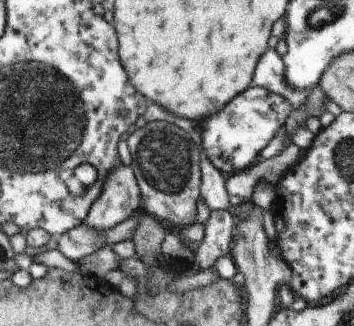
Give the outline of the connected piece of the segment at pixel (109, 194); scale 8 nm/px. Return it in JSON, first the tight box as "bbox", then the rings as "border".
{"bbox":[85,163,142,231],"border":[[[121,163],[106,176],[104,190],[85,218],[90,227],[104,231],[141,212],[142,190],[131,166]]]}

